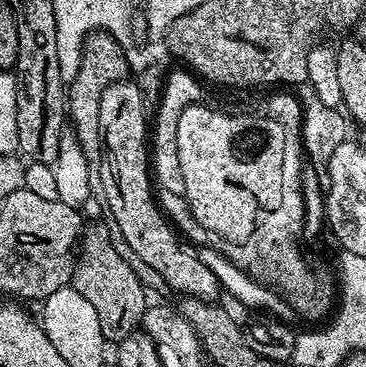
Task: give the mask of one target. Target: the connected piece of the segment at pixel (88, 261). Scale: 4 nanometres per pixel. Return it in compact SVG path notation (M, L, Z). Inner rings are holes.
M108 223L84 225L79 237L79 251L73 265L71 287L83 294L99 316L99 325L106 341L120 342L138 331L141 315L147 307L147 289L140 278L127 266L125 256L113 249L113 240L109 237Z

